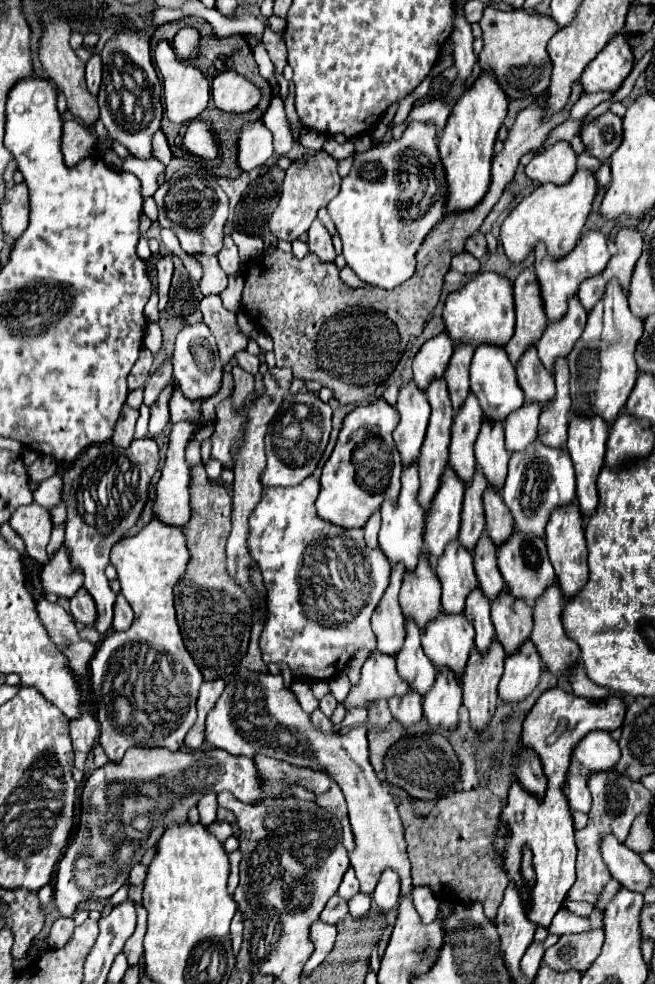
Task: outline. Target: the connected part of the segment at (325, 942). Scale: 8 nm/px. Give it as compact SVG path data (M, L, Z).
M316 920L316 922L312 924L312 928L310 928L310 938L312 938L316 950L314 950L314 956L308 960L310 968L316 968L316 966L332 952L336 935L336 926L332 926L332 924L326 924L326 922L322 922L322 920Z

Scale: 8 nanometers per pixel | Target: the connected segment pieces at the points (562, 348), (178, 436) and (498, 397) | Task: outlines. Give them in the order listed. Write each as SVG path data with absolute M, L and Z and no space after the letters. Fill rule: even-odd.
M574 296L570 300L570 304L568 304L568 314L564 316L564 320L560 320L560 322L556 322L552 326L546 326L536 350L538 350L538 358L548 368L548 372L554 374L556 360L566 358L570 354L576 340L584 332L586 316L588 314L584 312L580 300Z
M178 422L172 426L170 432L170 448L168 448L168 456L166 456L166 464L162 468L162 476L156 484L156 504L154 504L154 516L160 518L162 522L170 524L170 526L184 526L188 524L190 516L192 516L192 508L188 502L188 480L190 480L190 468L186 466L184 460L184 448L190 440L190 436L194 434L194 430L198 428L198 424L188 424L188 422Z
M480 344L476 348L470 364L470 390L478 398L484 416L490 422L504 422L512 412L516 412L516 408L524 406L524 392L516 382L516 370L504 348L494 348L490 344Z

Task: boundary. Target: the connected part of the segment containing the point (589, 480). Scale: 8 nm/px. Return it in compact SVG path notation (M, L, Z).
M574 416L570 420L570 428L568 428L568 454L570 460L574 464L576 470L576 500L578 500L578 508L582 512L582 516L590 518L592 512L598 506L598 490L596 490L596 478L604 466L604 452L606 452L606 438L608 438L608 424L604 424L604 420L596 418L582 418L582 416Z

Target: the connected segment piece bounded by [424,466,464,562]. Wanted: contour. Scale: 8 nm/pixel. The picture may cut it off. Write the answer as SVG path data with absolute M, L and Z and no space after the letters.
M448 466L426 520L424 544L428 554L432 556L432 562L436 562L442 556L446 544L458 538L462 496L464 484L460 484L460 478L454 476L452 468Z

